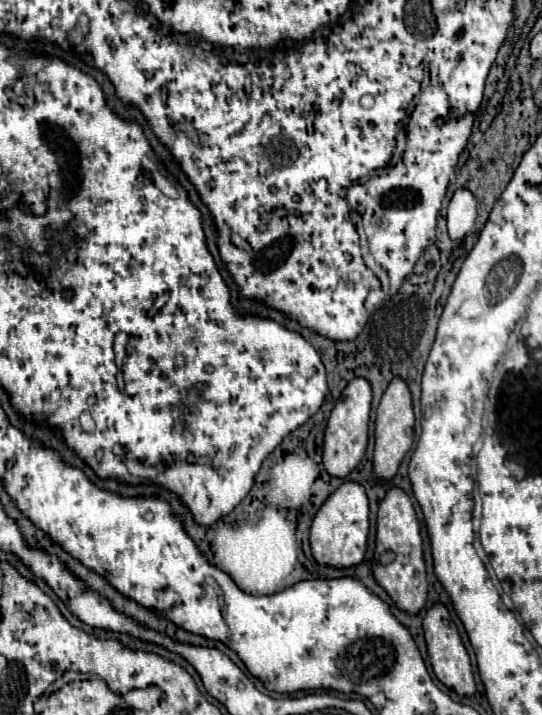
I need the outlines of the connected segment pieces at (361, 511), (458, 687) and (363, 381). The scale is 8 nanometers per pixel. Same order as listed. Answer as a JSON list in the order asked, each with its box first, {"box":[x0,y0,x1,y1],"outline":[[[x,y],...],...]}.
[{"box":[311,482,369,568],"outline":[[[343,482],[319,508],[311,524],[311,550],[319,564],[349,568],[365,558],[369,538],[369,498],[359,482]]]},{"box":[423,604,475,696],"outline":[[[433,604],[425,618],[423,618],[423,630],[425,630],[425,642],[427,642],[427,652],[433,664],[433,672],[443,682],[447,688],[455,690],[459,696],[471,696],[475,694],[475,678],[469,662],[469,654],[459,638],[457,626],[451,622],[449,610],[443,604]]]},{"box":[323,378,371,478],"outline":[[[353,378],[347,388],[343,390],[339,402],[335,404],[327,430],[325,430],[325,444],[323,444],[323,466],[331,476],[345,478],[365,456],[367,442],[369,442],[369,412],[371,412],[371,384],[367,378]]]}]

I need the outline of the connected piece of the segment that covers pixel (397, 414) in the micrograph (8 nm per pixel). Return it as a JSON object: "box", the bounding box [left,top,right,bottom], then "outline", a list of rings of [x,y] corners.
{"box":[373,376,415,480],"outline":[[[395,376],[377,408],[377,420],[375,420],[375,458],[373,458],[373,470],[381,480],[389,480],[395,476],[401,460],[413,446],[413,426],[415,426],[415,412],[413,412],[413,400],[411,390],[407,382],[399,376]]]}

